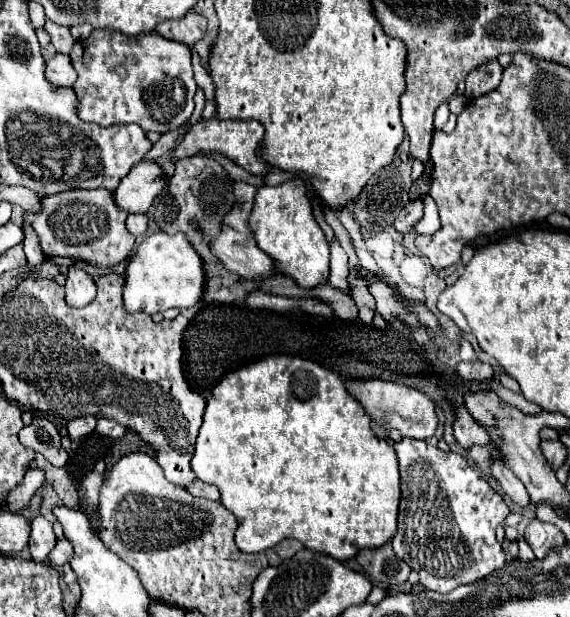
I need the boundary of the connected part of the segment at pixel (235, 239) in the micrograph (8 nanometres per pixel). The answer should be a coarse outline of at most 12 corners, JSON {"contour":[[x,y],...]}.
{"contour":[[235,183],[235,207],[211,251],[245,279],[271,277],[273,261],[247,229],[257,187]]}

